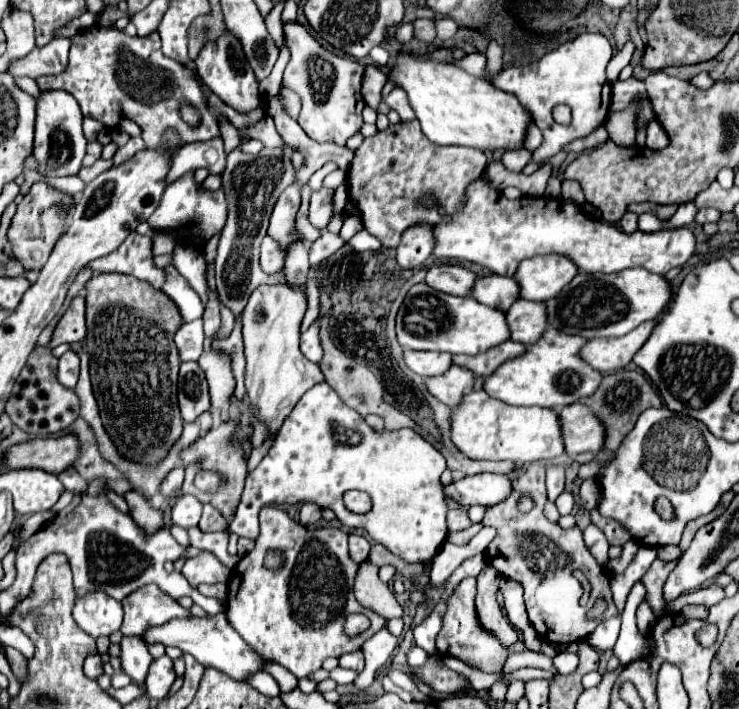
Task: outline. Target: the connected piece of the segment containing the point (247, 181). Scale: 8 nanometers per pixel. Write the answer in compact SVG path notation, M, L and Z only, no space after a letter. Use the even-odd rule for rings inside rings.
M288 153L258 155L258 161L228 161L228 177L222 177L222 187L228 201L228 221L222 229L216 265L216 285L220 299L238 315L246 307L250 293L262 283L282 283L282 277L266 275L260 267L260 241L266 235L268 219L278 195L294 181L294 167Z

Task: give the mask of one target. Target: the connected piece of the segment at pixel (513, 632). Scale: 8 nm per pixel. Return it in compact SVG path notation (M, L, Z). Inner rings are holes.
M490 565L482 569L477 576L476 611L478 619L482 625L492 631L502 645L512 645L518 641L518 629L510 625L506 613L500 609L500 603L496 599L498 595L498 585L500 585L502 575L498 575Z

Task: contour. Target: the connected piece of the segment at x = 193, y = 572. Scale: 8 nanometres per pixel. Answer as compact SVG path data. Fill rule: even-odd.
M206 551L198 557L186 559L182 571L180 571L192 587L198 587L202 583L228 583L230 579L230 569L226 569L214 553Z

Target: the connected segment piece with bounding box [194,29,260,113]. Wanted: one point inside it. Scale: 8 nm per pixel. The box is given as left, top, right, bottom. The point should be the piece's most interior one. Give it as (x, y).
(221, 64)

